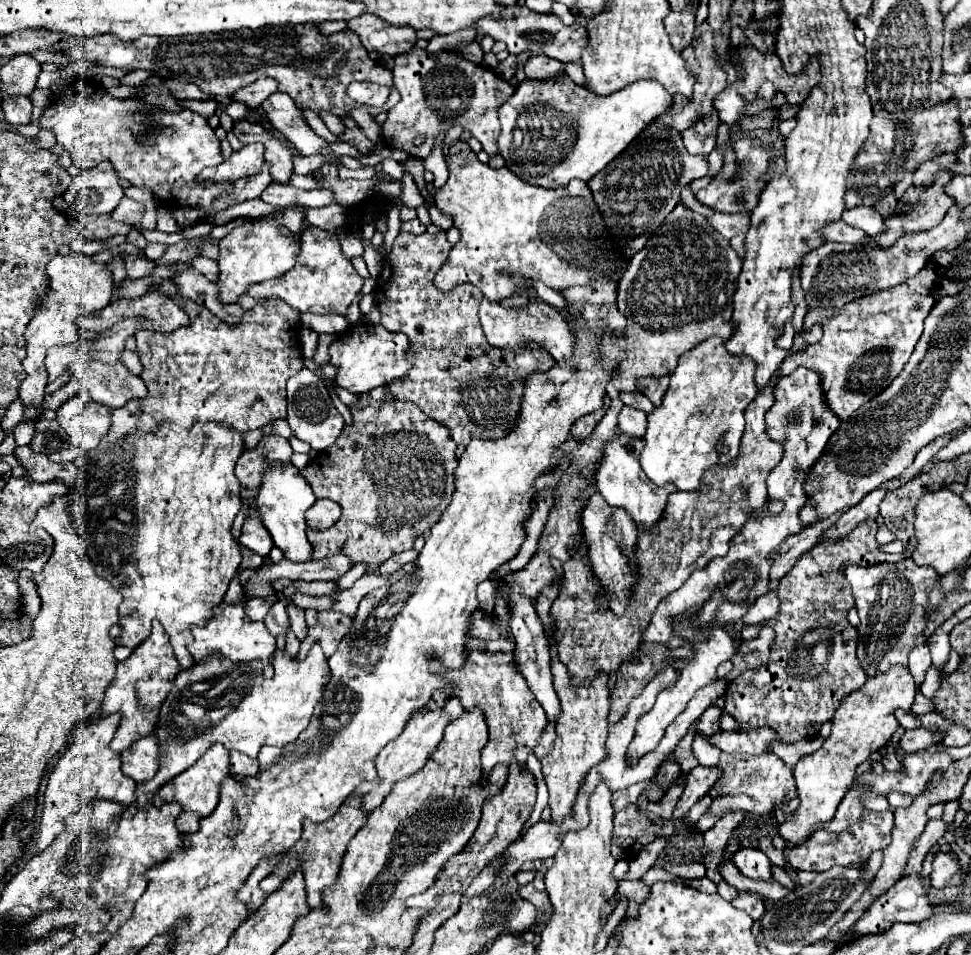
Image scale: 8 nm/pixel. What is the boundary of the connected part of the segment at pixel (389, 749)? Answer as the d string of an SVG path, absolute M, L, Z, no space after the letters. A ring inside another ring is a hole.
M452 698L452 700L446 702L446 706L444 706L442 710L430 710L430 712L426 712L426 714L416 714L416 716L412 716L412 720L406 724L404 732L402 732L394 742L390 742L390 744L380 752L380 756L376 756L376 770L378 770L378 780L380 780L380 784L378 784L378 788L374 788L374 790L370 790L368 794L362 796L362 812L364 812L366 816L368 816L370 812L374 812L374 810L384 802L384 798L388 796L388 792L392 790L392 786L394 786L398 780L402 780L402 778L406 778L406 776L412 776L414 772L418 772L418 770L426 764L430 752L432 752L432 750L438 746L438 742L442 740L442 734L444 734L446 724L448 724L450 720L458 718L462 710L464 710L464 708L460 706L460 700L458 700L458 698Z

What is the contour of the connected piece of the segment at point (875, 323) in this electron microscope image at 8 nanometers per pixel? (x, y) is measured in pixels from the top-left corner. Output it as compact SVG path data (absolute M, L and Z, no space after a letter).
M928 264L916 278L906 280L888 292L874 292L848 302L834 314L824 308L810 310L804 320L804 330L808 332L812 324L820 324L824 330L822 340L806 346L802 354L788 356L776 376L788 376L798 366L818 372L828 408L836 418L848 420L860 404L880 394L906 366L922 334L924 318L934 306L930 296L934 286L938 286L938 268Z

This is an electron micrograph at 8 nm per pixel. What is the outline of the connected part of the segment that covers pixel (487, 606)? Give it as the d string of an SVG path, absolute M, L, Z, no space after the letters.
M486 580L478 586L478 602L480 602L482 610L492 612L494 604L496 604L496 588L494 588L492 580Z

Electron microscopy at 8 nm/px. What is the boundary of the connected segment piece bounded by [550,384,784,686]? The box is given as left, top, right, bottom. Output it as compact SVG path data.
M768 384L768 388L760 392L746 408L746 430L738 456L704 472L704 488L690 492L678 490L668 496L668 508L664 510L660 524L638 534L636 558L640 560L640 572L632 588L632 604L624 616L612 616L610 608L602 610L596 604L596 592L600 592L600 584L596 584L592 568L588 568L580 556L574 556L562 564L564 584L550 612L556 620L554 636L558 656L568 666L574 686L586 686L598 672L616 672L624 660L630 660L630 654L638 648L642 632L650 624L650 616L660 600L678 590L694 570L702 570L712 558L724 556L728 552L730 538L736 536L736 532L740 532L742 524L748 520L748 510L764 506L768 498L768 472L784 454L784 448L780 448L776 440L770 440L766 432L764 416L772 404L772 384Z

